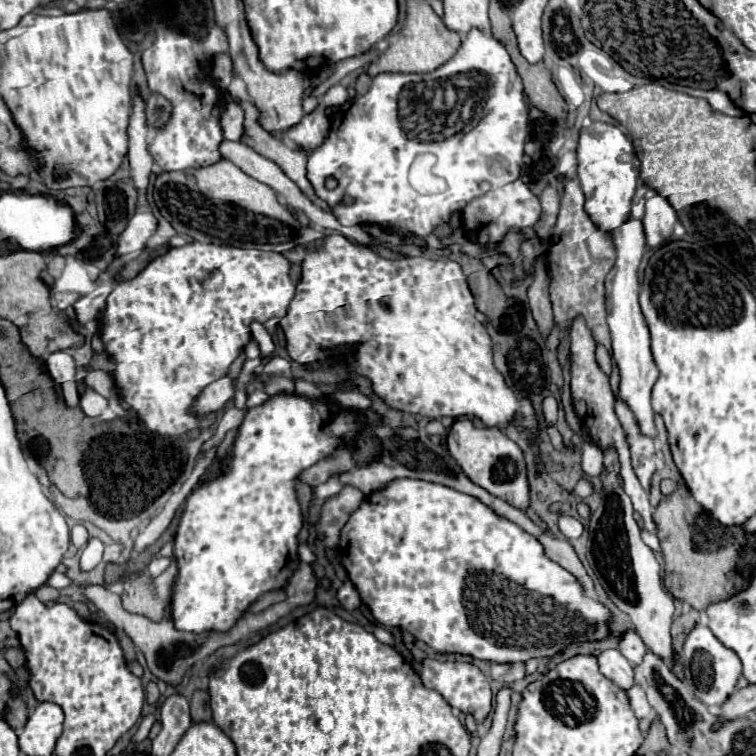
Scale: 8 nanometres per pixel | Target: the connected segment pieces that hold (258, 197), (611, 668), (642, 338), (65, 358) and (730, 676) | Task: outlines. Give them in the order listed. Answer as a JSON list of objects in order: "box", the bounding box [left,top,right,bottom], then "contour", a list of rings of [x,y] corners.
[{"box":[153,159,323,253],"contour":[[[225,159],[203,169],[159,175],[155,179],[153,197],[161,215],[175,231],[179,235],[191,235],[199,243],[285,253],[289,249],[297,249],[299,245],[313,245],[323,239],[323,231],[315,231],[311,225],[299,223],[299,219],[279,203],[271,187],[249,177]]]},{"box":[597,649,635,691],"contour":[[[615,649],[603,651],[597,659],[599,659],[601,673],[607,679],[611,679],[617,687],[621,687],[623,691],[629,691],[635,685],[633,667],[629,665],[629,661],[625,661],[625,657],[619,651],[615,651]]]},{"box":[605,217,659,437],"contour":[[[629,217],[619,229],[613,233],[613,243],[617,249],[617,261],[615,267],[609,271],[605,279],[605,303],[607,303],[607,323],[613,337],[613,357],[621,371],[621,385],[619,385],[619,397],[631,407],[631,411],[637,417],[637,423],[641,427],[641,433],[655,437],[655,425],[653,425],[653,409],[651,409],[651,387],[659,377],[659,371],[651,357],[651,335],[649,327],[645,323],[645,317],[639,307],[639,277],[637,269],[645,251],[645,231],[641,219]]]},{"box":[47,351,75,383],"contour":[[[55,351],[47,357],[47,369],[55,383],[65,383],[75,379],[75,361],[67,351]]]},{"box":[683,625,741,705],"contour":[[[695,625],[693,631],[687,635],[685,645],[683,645],[683,661],[687,663],[687,669],[691,673],[689,683],[695,687],[695,697],[703,701],[705,705],[721,705],[735,689],[735,683],[741,675],[741,661],[739,657],[723,647],[717,637],[711,633],[707,625]]]}]

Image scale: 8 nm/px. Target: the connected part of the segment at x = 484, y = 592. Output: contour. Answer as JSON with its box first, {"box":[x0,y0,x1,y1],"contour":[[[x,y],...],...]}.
{"box":[339,479,611,663],"contour":[[[395,479],[385,489],[371,493],[343,527],[341,541],[339,541],[339,557],[349,573],[349,579],[357,587],[363,603],[371,609],[377,623],[385,627],[405,629],[439,653],[459,653],[489,663],[527,663],[529,659],[555,657],[575,641],[577,643],[603,641],[611,633],[609,629],[611,611],[599,599],[587,597],[577,577],[573,577],[567,569],[563,569],[555,561],[549,561],[549,557],[545,557],[545,547],[541,545],[541,541],[537,541],[537,537],[525,533],[525,529],[521,529],[513,521],[493,513],[493,509],[477,501],[477,497],[469,497],[467,493],[457,493],[455,489],[449,489],[445,485],[429,485],[429,481],[417,481],[417,479]]]}

